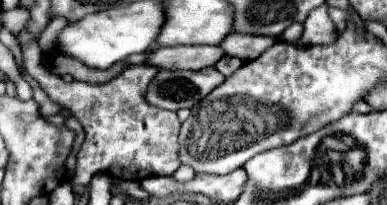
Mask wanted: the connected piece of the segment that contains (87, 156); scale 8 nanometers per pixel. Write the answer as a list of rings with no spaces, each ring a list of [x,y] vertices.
[[[30,43],[22,53],[26,73],[40,83],[40,87],[50,95],[52,101],[70,109],[86,131],[86,139],[76,155],[76,173],[70,179],[70,185],[86,187],[90,183],[90,177],[98,171],[108,173],[116,179],[142,181],[152,175],[172,175],[180,167],[176,153],[180,119],[174,111],[156,109],[142,99],[148,81],[158,71],[156,67],[130,65],[118,77],[102,85],[84,81],[66,83],[36,59],[36,53],[42,53],[38,43]]]

